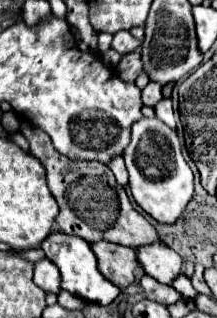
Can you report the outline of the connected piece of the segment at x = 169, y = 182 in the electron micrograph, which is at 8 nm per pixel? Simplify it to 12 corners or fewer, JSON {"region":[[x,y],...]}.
{"region":[[155,117],[123,151],[137,205],[177,223],[193,171],[177,133]]}

